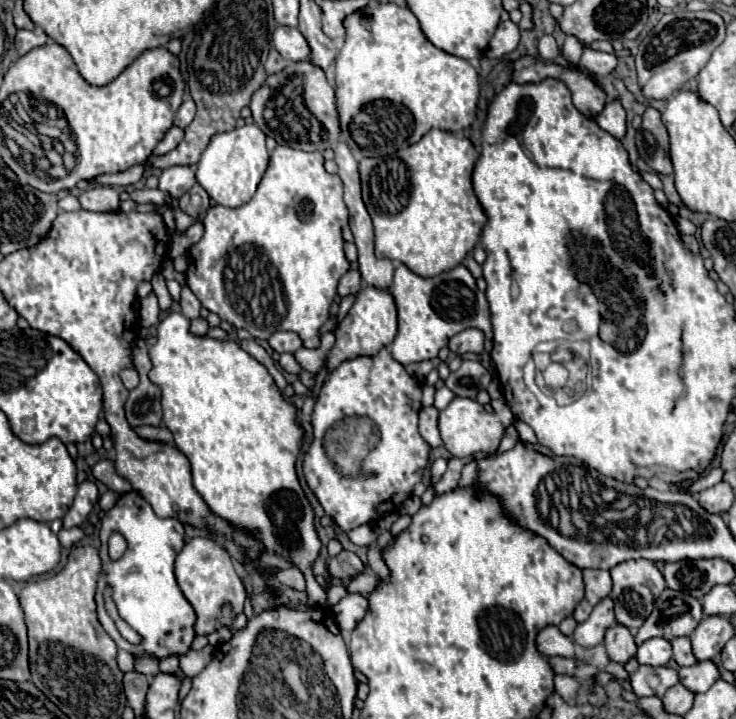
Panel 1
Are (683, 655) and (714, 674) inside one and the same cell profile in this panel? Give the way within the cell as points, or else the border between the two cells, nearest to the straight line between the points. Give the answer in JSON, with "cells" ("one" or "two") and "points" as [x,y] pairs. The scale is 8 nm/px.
{"cells":"two","points":[[680,667],[693,666],[697,661]]}

